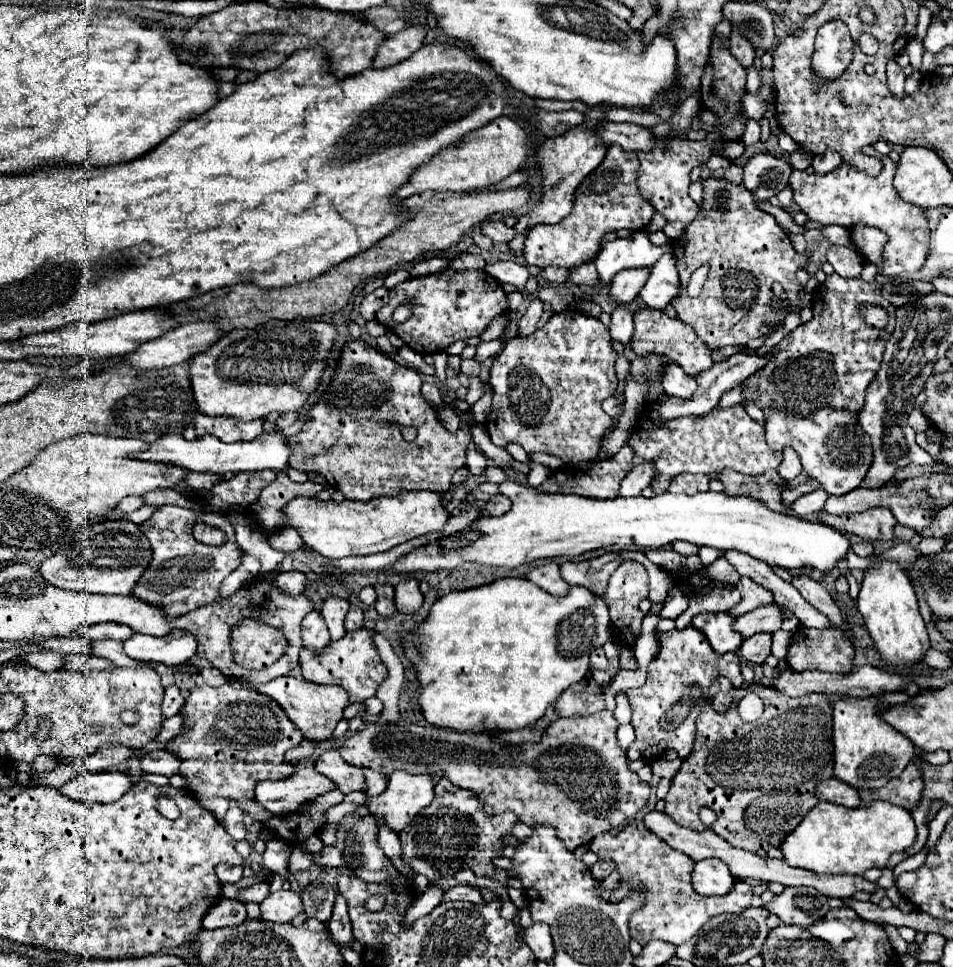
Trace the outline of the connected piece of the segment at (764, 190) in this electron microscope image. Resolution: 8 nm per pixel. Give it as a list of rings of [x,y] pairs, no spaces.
[[[759,153],[745,165],[743,185],[755,195],[755,199],[767,201],[785,189],[785,179],[789,179],[791,171],[793,167],[785,159]]]

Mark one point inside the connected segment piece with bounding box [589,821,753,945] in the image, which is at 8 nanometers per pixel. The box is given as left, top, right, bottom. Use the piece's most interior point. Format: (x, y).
(673, 912)

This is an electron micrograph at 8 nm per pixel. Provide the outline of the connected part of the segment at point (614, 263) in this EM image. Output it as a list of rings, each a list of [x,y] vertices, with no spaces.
[[[639,231],[631,237],[619,237],[605,243],[595,257],[595,265],[601,281],[611,283],[615,273],[635,267],[653,267],[653,263],[657,263],[657,259],[661,259],[665,253],[671,253],[671,245],[657,247],[649,241],[647,233]]]

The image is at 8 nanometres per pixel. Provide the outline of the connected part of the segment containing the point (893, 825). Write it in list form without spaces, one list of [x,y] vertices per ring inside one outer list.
[[[819,801],[805,819],[779,845],[783,859],[791,867],[801,867],[815,873],[849,873],[863,875],[867,869],[883,869],[887,859],[913,845],[917,835],[913,817],[903,807],[873,801],[871,807],[847,809],[841,805]]]

